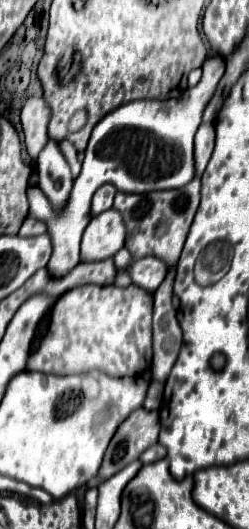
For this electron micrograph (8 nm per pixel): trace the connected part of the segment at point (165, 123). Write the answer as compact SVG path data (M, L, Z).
M211 57L203 63L203 77L193 89L189 89L189 95L185 93L183 97L169 101L131 101L107 113L107 117L103 117L91 133L81 173L73 181L71 197L63 209L55 209L51 201L43 197L37 185L27 189L29 215L41 219L47 225L53 243L53 255L49 261L51 275L61 277L79 263L79 243L87 223L91 221L93 193L103 183L115 183L115 173L151 173L151 191L179 189L193 179L193 137L201 125L203 109L215 93L223 73L225 61L221 57Z

